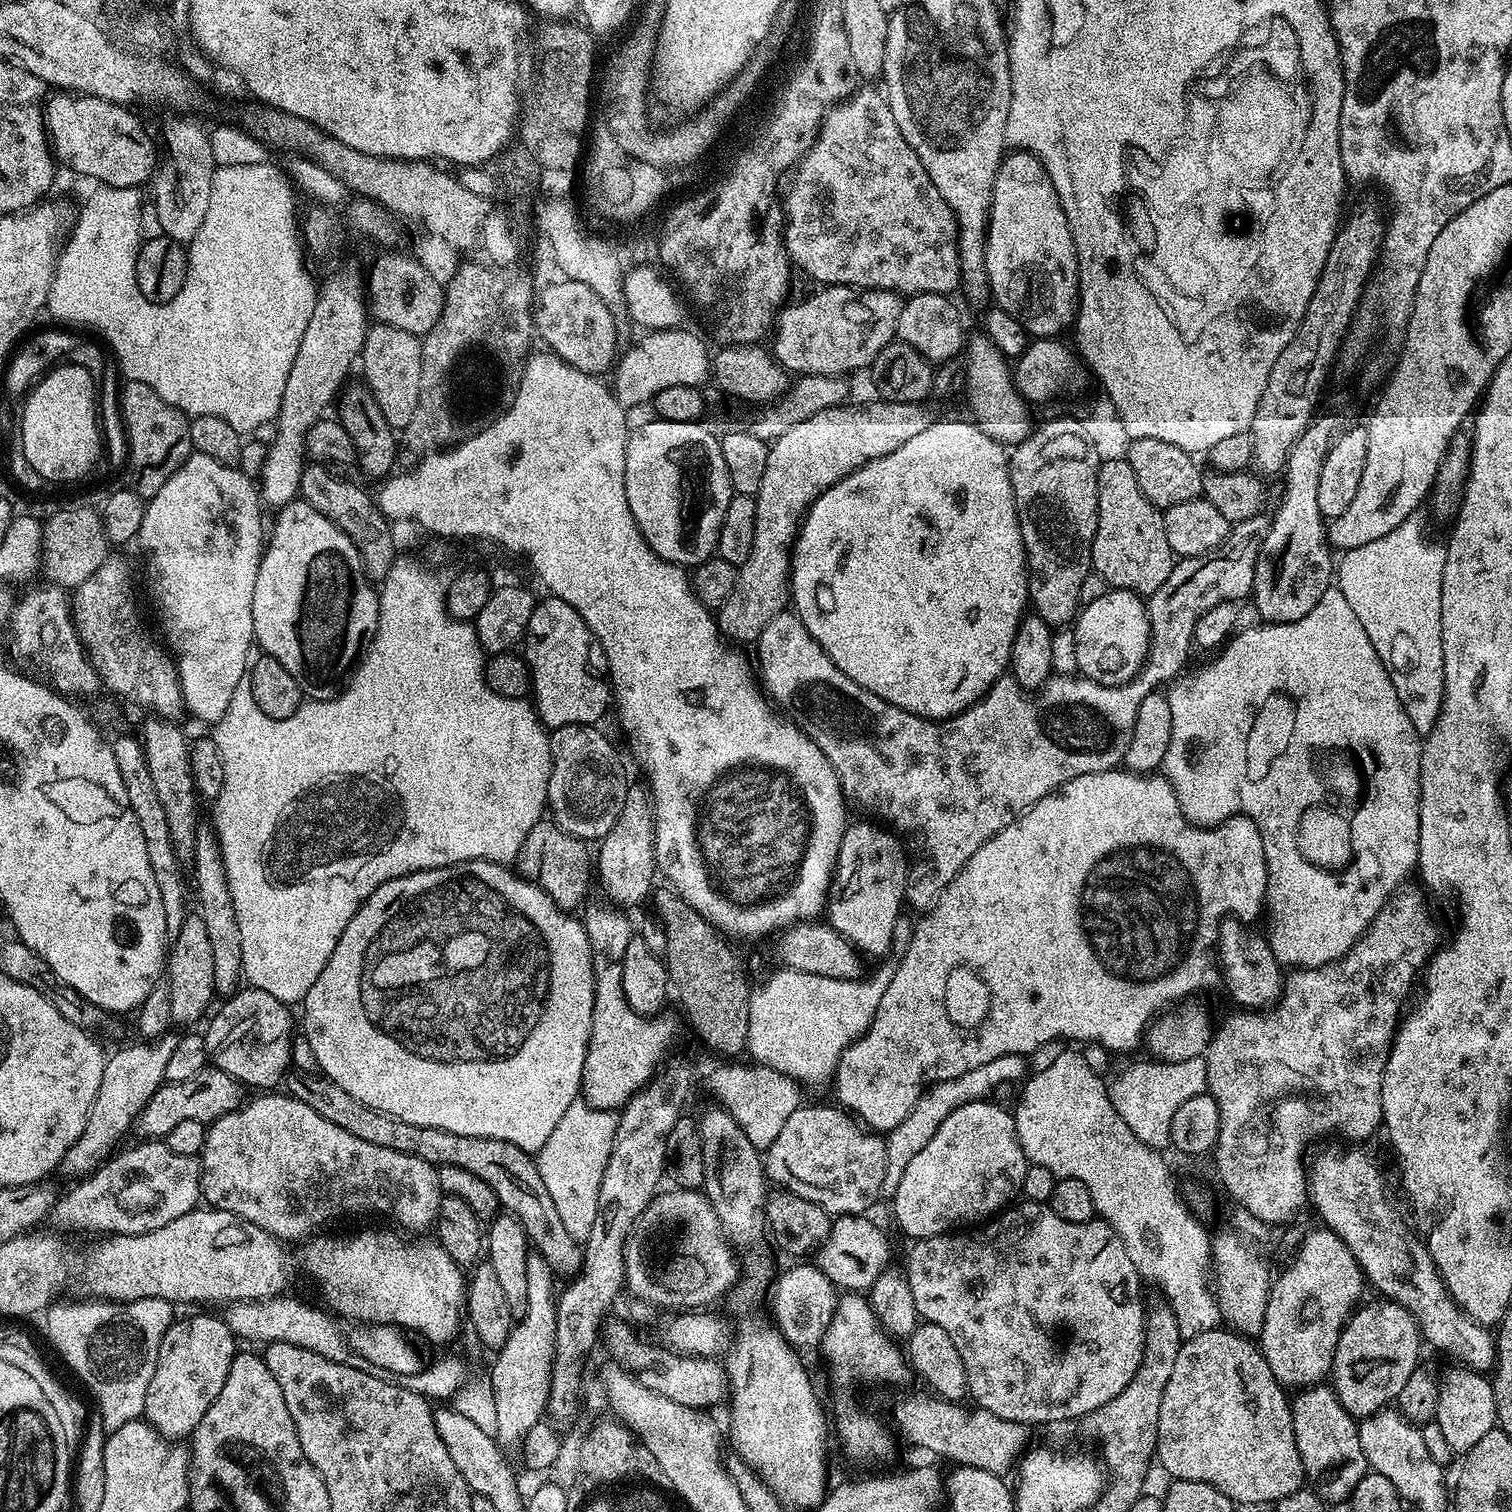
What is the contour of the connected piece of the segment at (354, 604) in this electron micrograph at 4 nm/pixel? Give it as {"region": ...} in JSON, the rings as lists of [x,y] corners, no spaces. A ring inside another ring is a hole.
{"region":[[[297,498],[284,508],[279,509],[275,516],[276,525],[273,528],[271,525],[270,535],[266,540],[266,547],[263,549],[260,557],[258,582],[254,582],[254,606],[252,607],[254,630],[252,635],[258,648],[260,648],[259,651],[263,655],[278,658],[278,662],[282,662],[282,666],[286,666],[286,670],[290,670],[294,682],[298,682],[301,693],[305,697],[314,700],[332,700],[344,691],[349,683],[350,673],[353,671],[362,649],[365,647],[366,642],[371,641],[372,637],[376,635],[376,627],[380,617],[380,593],[377,585],[373,583],[367,570],[364,569],[358,546],[354,546],[354,542],[350,542],[348,535],[338,526],[334,526],[334,522],[330,522],[330,518],[318,514],[318,510],[314,510],[314,506],[310,506],[304,503],[303,499]]]}

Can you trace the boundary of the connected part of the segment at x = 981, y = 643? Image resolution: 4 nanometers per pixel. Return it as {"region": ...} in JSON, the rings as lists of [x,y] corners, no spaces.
{"region":[[[937,419],[922,434],[898,446],[894,454],[886,454],[886,458],[874,458],[866,462],[866,466],[830,486],[830,490],[826,490],[808,506],[796,543],[792,545],[790,604],[818,646],[822,646],[822,650],[834,662],[834,666],[846,674],[846,678],[854,678],[854,682],[870,690],[870,694],[926,720],[948,720],[959,712],[965,712],[986,695],[996,679],[1009,671],[1012,663],[1016,631],[1030,601],[1028,566],[1010,482],[1009,455],[1005,445],[990,438],[990,434],[986,434],[971,419]]]}

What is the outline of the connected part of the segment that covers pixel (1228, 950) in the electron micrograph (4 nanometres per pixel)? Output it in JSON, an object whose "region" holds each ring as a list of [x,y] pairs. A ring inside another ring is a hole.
{"region":[[[1228,917],[1220,924],[1217,961],[1223,985],[1229,989],[1231,998],[1238,1003],[1236,1005],[1248,1010],[1262,1010],[1279,1000],[1283,992],[1284,972],[1267,939],[1261,933],[1252,936],[1246,928],[1247,925],[1235,917]]]}

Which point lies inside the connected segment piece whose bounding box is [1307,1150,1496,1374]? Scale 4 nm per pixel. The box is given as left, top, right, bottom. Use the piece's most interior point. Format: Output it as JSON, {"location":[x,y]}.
{"location":[1347,1189]}

